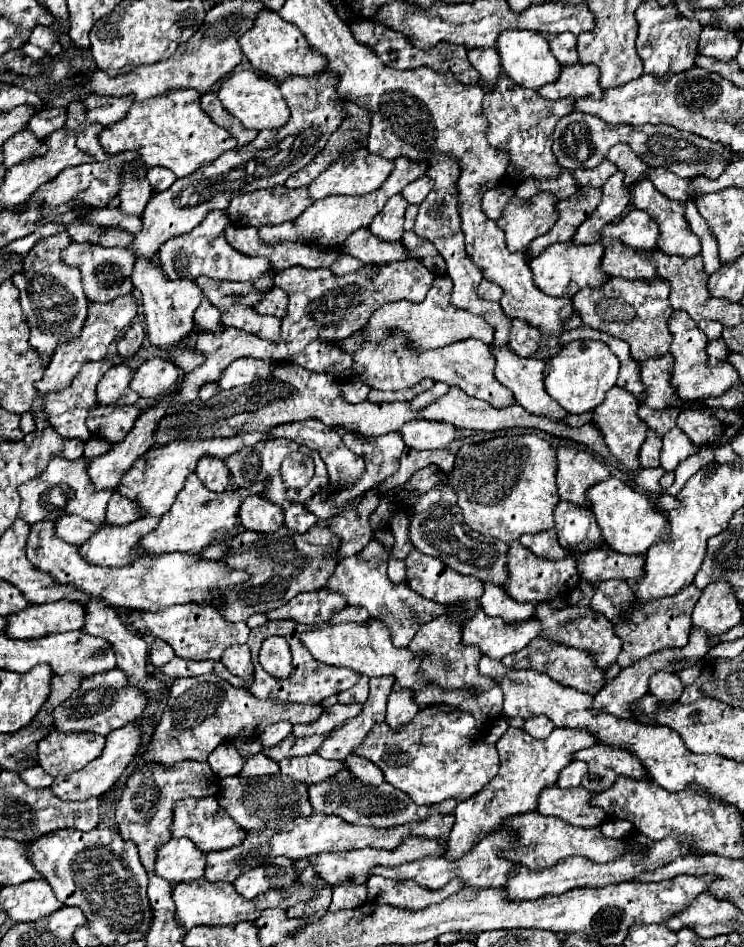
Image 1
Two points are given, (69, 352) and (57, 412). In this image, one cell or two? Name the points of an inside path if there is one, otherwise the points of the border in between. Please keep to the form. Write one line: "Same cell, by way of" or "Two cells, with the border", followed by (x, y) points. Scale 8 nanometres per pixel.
Two cells, with the border (41, 395), (67, 388), (76, 377), (82, 364), (89, 361), (103, 360), (106, 357)

